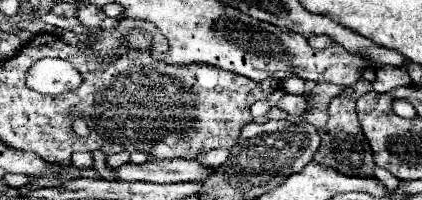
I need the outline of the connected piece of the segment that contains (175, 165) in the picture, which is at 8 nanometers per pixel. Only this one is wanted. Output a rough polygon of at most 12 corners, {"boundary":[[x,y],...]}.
{"boundary":[[146,160],[114,170],[130,182],[202,182],[198,160]]}

